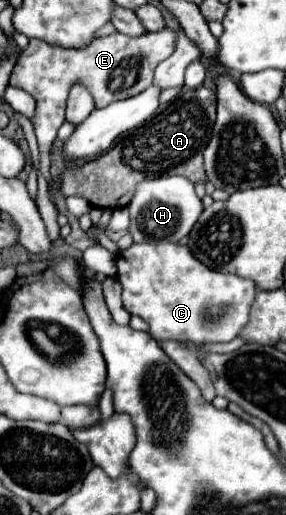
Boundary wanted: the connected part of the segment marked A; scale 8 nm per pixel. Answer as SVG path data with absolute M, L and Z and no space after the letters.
M199 86L193 90L185 90L175 102L167 106L167 110L159 112L145 126L135 132L123 136L111 150L107 150L101 158L85 162L83 166L67 168L61 174L59 190L67 196L81 196L95 208L125 208L129 204L129 196L133 196L133 188L137 182L145 178L157 176L173 176L181 174L193 182L205 178L203 168L203 150L209 144L211 128L215 124L215 104L217 96L213 90Z

